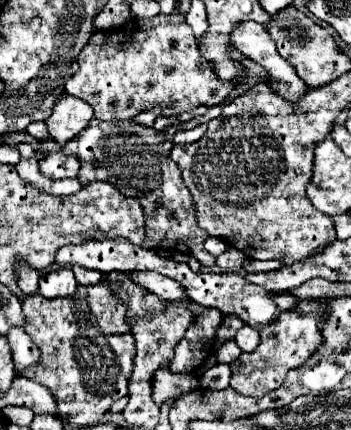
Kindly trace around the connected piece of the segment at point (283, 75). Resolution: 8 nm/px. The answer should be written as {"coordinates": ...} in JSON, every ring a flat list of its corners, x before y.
{"coordinates":[[240,23,232,31,232,43,238,51,242,51,248,59,258,63,266,71,272,91,280,93,280,97,284,97,286,101,296,103,304,93,308,93,310,87,304,85,292,65,288,65,288,61,278,55,272,37,268,37,268,31,260,23]]}

